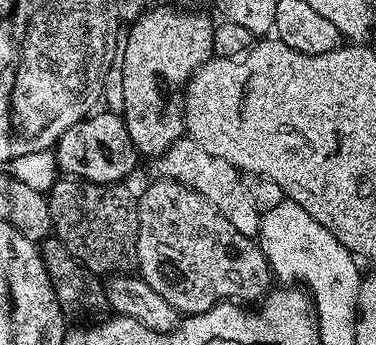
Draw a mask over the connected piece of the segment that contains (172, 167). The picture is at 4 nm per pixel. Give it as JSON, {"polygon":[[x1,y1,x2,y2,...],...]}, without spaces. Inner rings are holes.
{"polygon":[[182,136,167,148,167,152,157,155,155,165,161,178,169,178,189,190,194,190,200,198,207,200,207,204,214,206,240,234,252,239,258,237,262,215,243,190,242,171,227,164,223,156,211,156,211,152,203,152,203,148,199,148,193,138]]}

